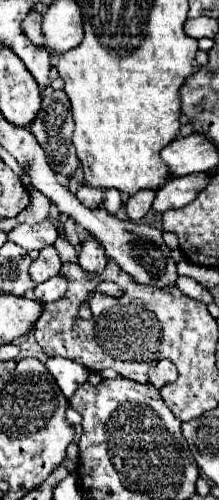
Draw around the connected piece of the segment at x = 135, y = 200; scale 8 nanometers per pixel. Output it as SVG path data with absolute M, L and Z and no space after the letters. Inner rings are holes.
M144 190L144 192L138 192L138 194L130 196L128 202L126 202L128 218L134 220L134 222L142 220L146 216L146 212L150 210L154 196L156 196L156 192L152 192L152 190Z

